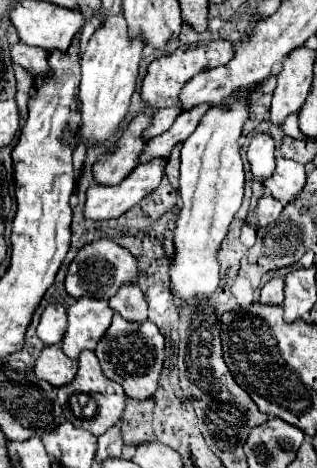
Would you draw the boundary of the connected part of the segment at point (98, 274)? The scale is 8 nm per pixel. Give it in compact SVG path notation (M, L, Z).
M103 237L97 239L89 245L85 245L77 257L71 261L67 269L67 279L65 279L65 289L71 297L95 297L95 299L109 299L117 293L117 289L123 283L137 281L137 259L121 245L115 241Z

